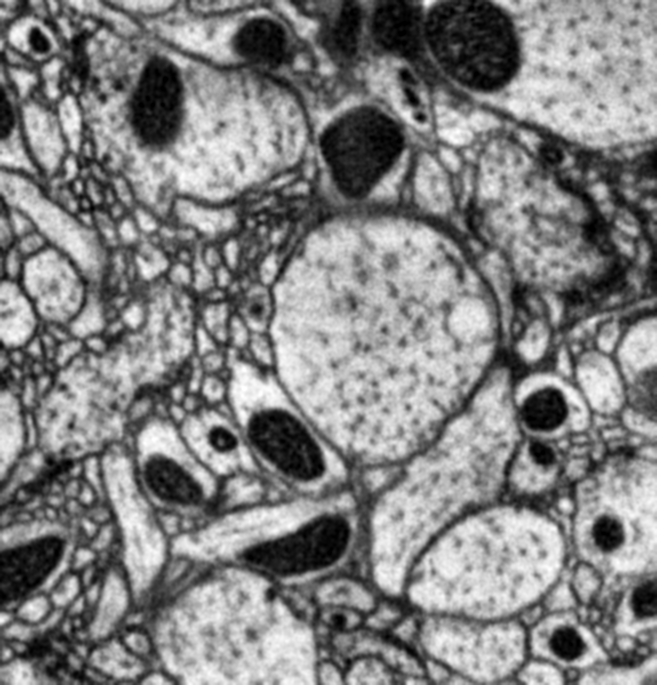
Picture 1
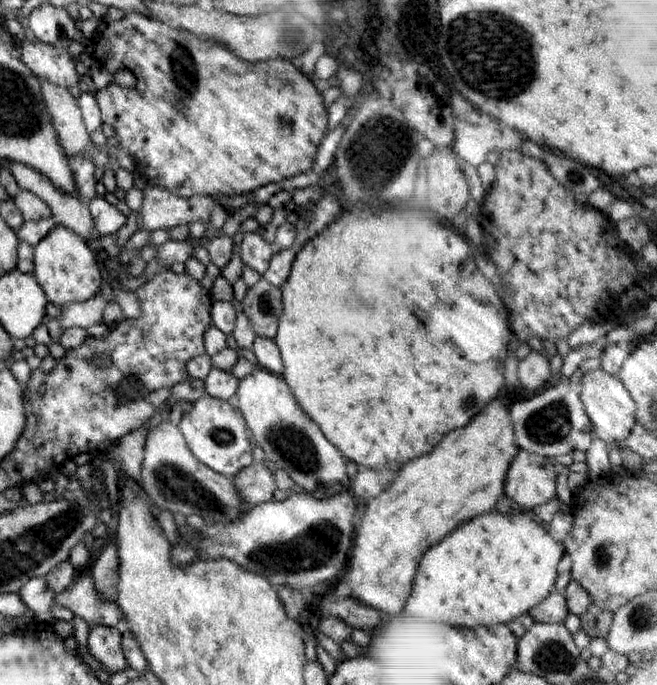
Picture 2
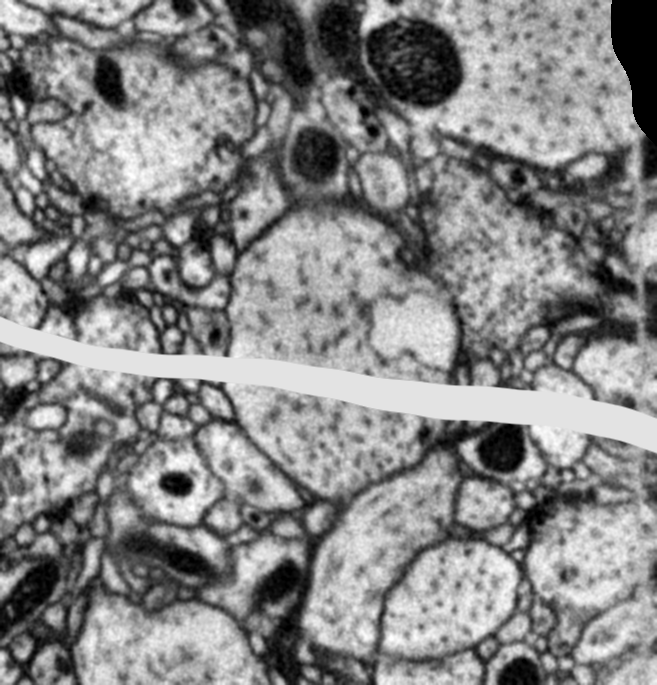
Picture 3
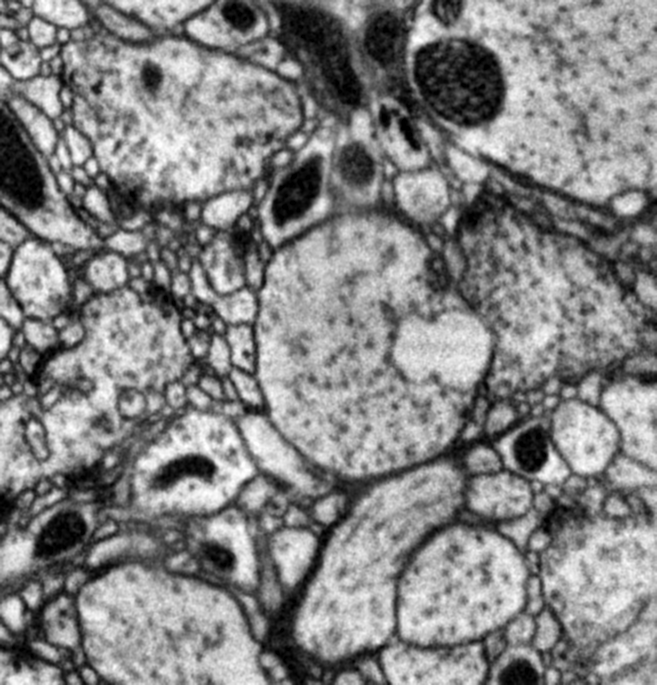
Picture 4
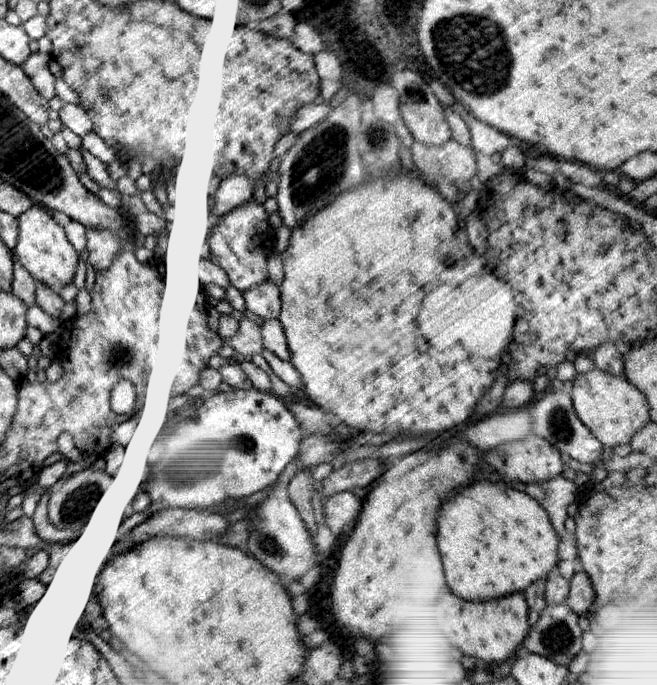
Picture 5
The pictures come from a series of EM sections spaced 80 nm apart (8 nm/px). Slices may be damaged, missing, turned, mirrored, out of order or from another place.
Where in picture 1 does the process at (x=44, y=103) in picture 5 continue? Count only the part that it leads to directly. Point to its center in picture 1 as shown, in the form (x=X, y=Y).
(x=42, y=135)

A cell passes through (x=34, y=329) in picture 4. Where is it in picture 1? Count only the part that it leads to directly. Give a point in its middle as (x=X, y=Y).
(x=82, y=245)

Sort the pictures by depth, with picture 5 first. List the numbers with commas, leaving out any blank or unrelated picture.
5, 4, 3, 2, 1

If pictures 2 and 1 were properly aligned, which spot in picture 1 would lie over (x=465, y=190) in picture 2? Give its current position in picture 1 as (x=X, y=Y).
(x=449, y=180)

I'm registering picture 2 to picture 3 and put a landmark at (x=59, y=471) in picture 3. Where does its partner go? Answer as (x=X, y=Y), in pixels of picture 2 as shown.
(x=107, y=412)

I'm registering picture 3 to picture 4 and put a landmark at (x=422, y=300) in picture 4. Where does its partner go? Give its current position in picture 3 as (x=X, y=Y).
(x=391, y=278)

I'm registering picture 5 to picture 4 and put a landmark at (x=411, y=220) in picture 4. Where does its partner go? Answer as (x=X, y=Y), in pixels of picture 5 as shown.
(x=432, y=193)

